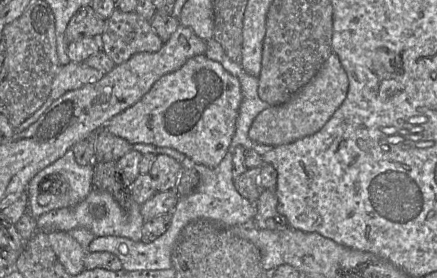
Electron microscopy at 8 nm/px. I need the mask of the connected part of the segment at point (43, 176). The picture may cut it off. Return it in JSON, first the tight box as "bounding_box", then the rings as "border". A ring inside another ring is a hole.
{"bounding_box":[25,149,94,218],"border":[[[69,149],[61,158],[39,171],[29,182],[25,194],[28,199],[28,213],[34,218],[38,218],[52,210],[71,207],[83,201],[90,191],[93,189],[92,177],[94,173],[94,165],[79,165],[74,157],[74,153]],[[66,173],[69,181],[63,181],[60,185],[58,182],[57,193],[55,195],[54,187],[48,184],[53,177]],[[41,188],[51,192],[51,199],[42,206],[37,201],[37,197],[41,192]]]}

